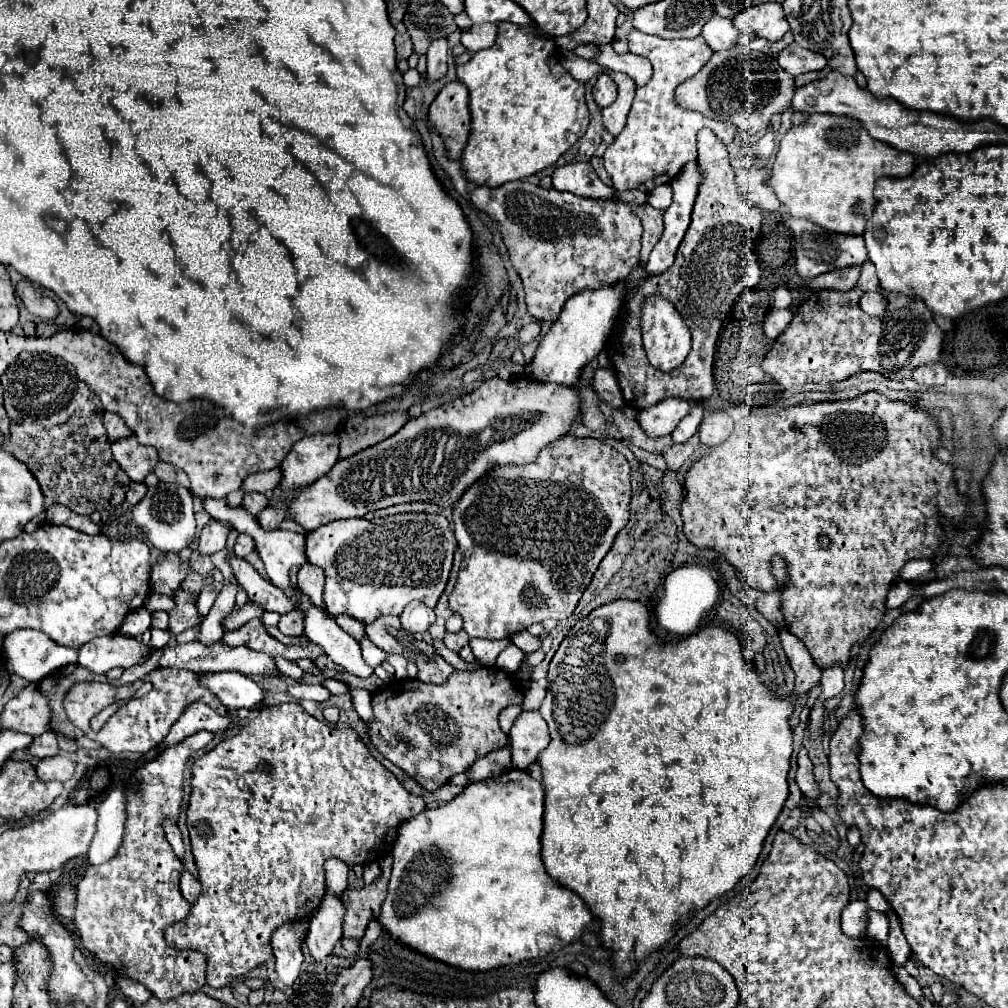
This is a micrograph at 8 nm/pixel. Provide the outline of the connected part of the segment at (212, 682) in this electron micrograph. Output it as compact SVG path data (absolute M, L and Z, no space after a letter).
M240 672L200 674L200 684L214 692L228 710L250 710L258 706L266 696L266 690L256 680L252 680L250 676L240 676Z

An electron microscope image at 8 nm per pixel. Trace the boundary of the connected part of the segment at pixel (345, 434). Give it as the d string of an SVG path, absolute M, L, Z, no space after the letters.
M386 412L378 416L350 414L340 430L340 458L348 458L396 434L410 420L408 412Z

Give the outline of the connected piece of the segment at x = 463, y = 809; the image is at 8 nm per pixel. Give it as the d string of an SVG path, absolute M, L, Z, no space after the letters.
M524 770L474 782L440 808L424 810L404 822L394 844L388 896L378 922L400 944L458 970L486 972L546 956L574 942L594 920L586 902L554 882L542 864L540 834L544 788Z

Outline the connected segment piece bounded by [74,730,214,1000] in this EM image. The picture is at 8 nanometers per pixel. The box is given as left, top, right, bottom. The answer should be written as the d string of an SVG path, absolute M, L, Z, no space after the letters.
M200 730L180 744L162 750L154 760L146 762L142 768L136 770L134 782L126 788L128 800L128 820L125 822L124 840L118 854L102 866L88 866L84 878L78 882L76 890L76 916L74 924L80 932L82 944L86 950L96 954L102 962L112 964L118 974L128 976L140 984L144 984L158 1000L172 1000L174 996L182 996L186 992L198 992L206 984L206 960L204 954L198 950L174 950L164 940L164 930L180 922L188 916L190 904L182 898L178 880L180 872L184 870L182 862L174 854L172 846L168 844L162 820L164 816L178 816L180 802L182 802L182 780L184 780L184 766L188 758L202 750L214 738L212 732Z

